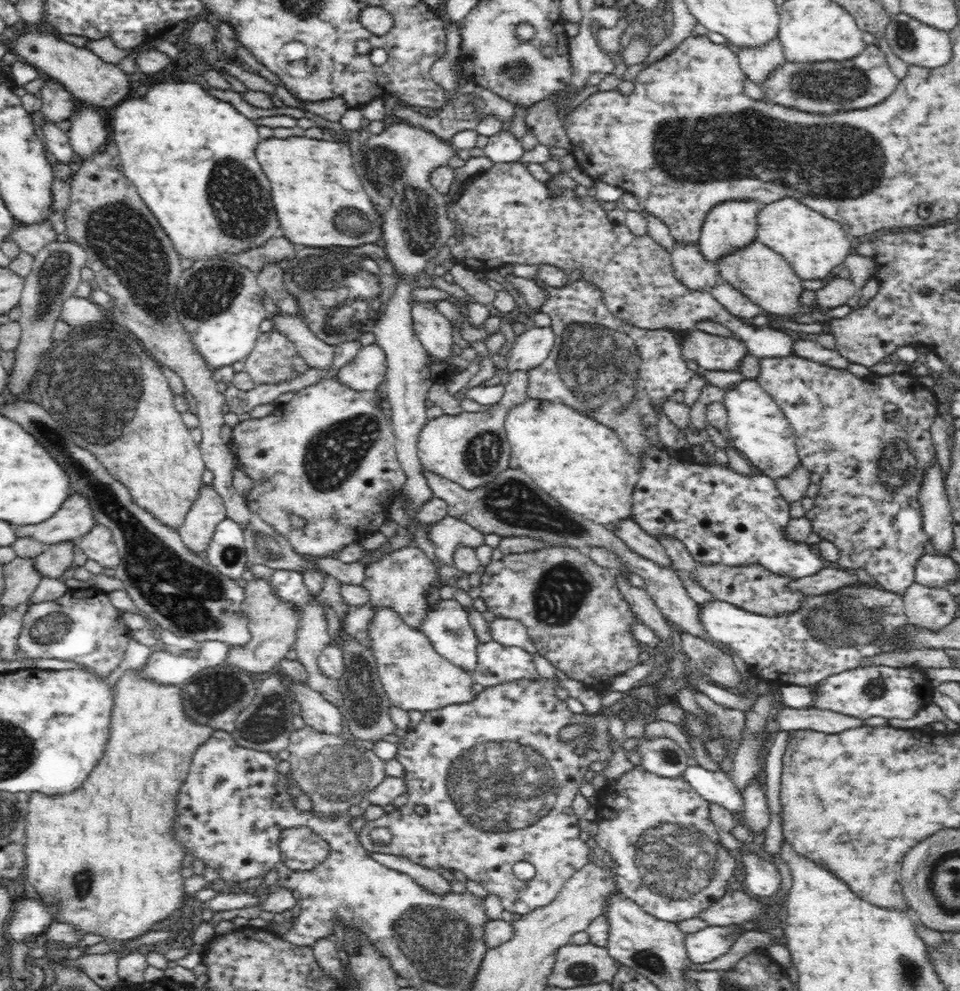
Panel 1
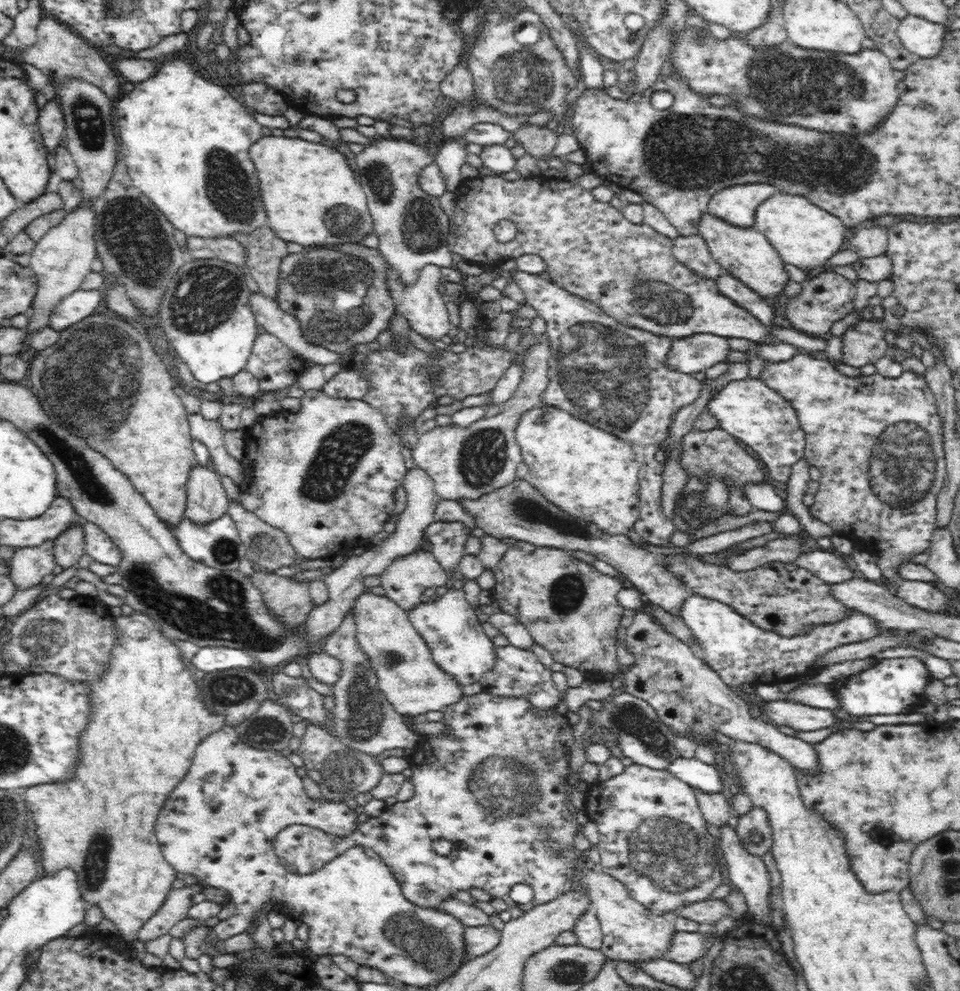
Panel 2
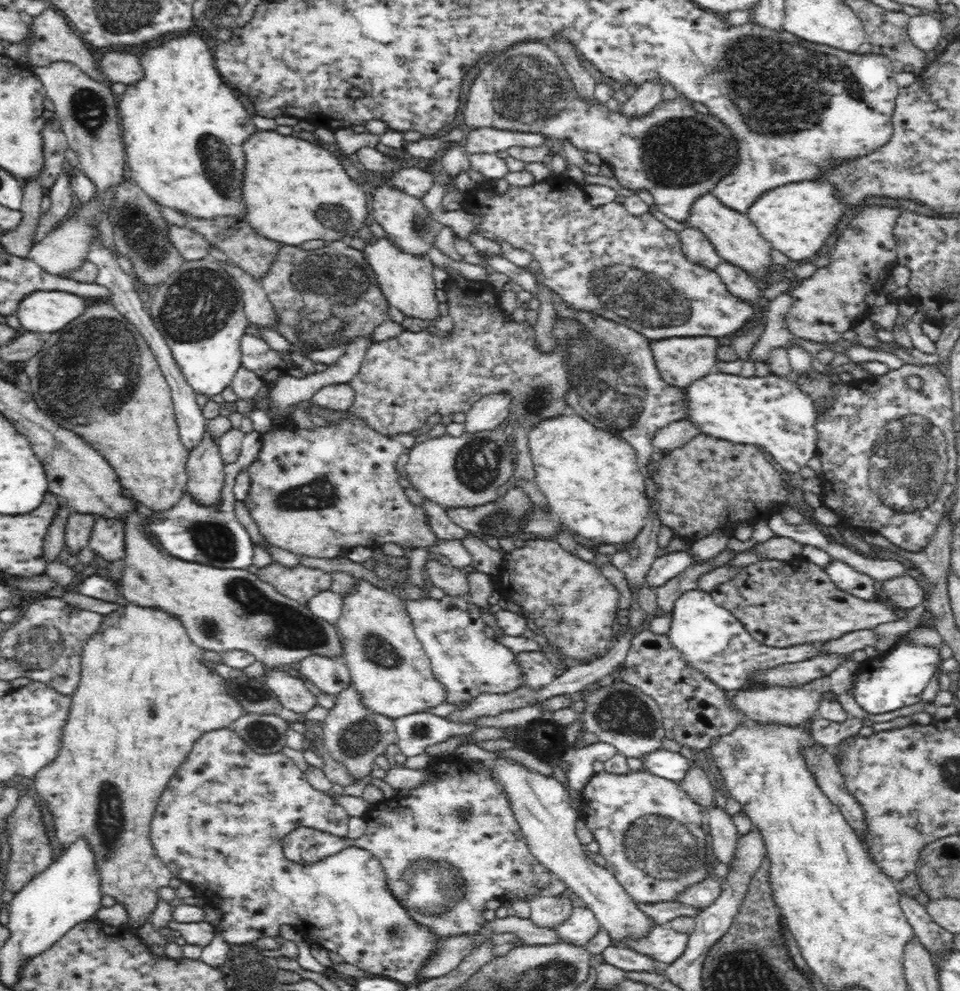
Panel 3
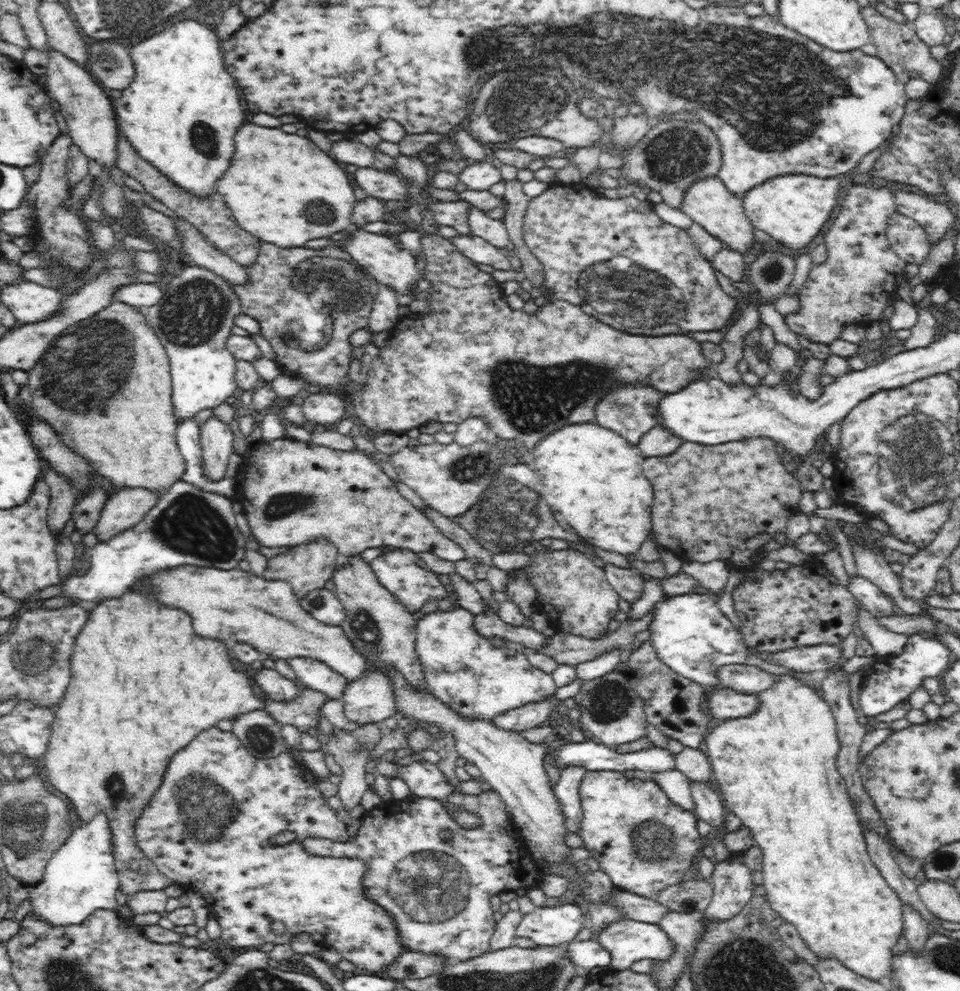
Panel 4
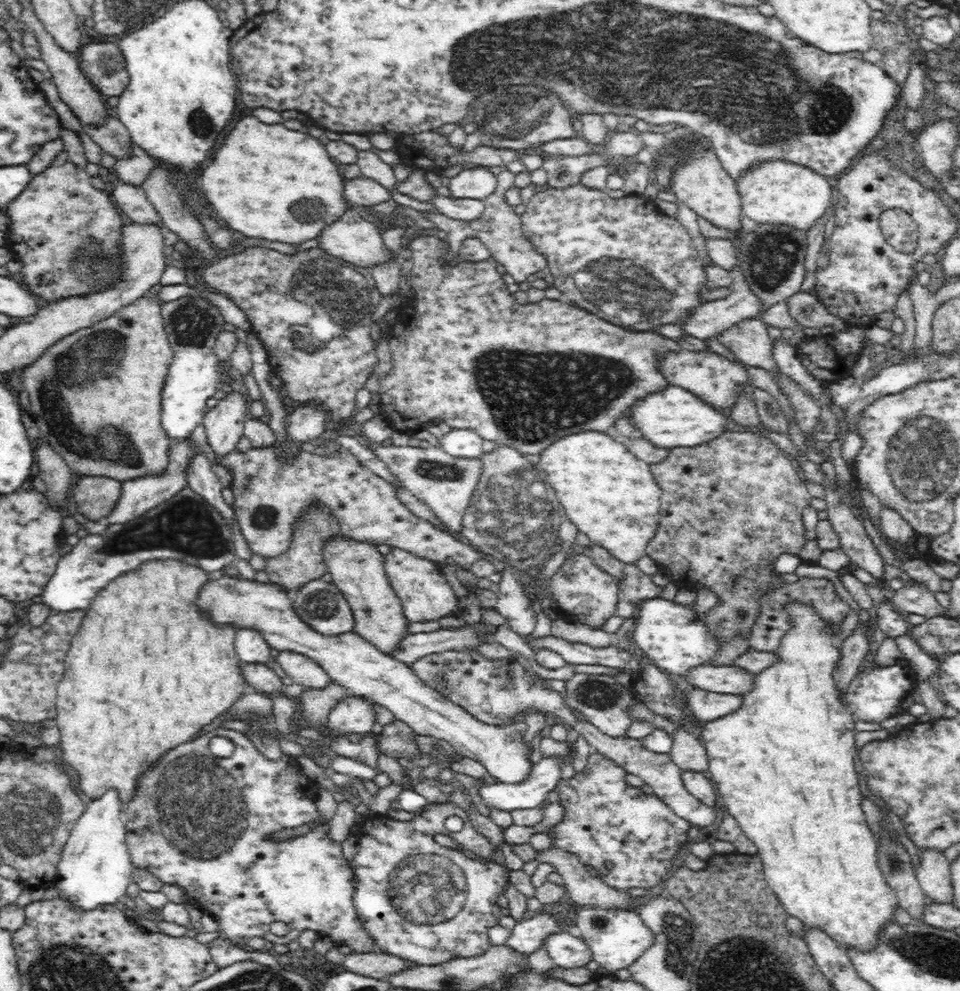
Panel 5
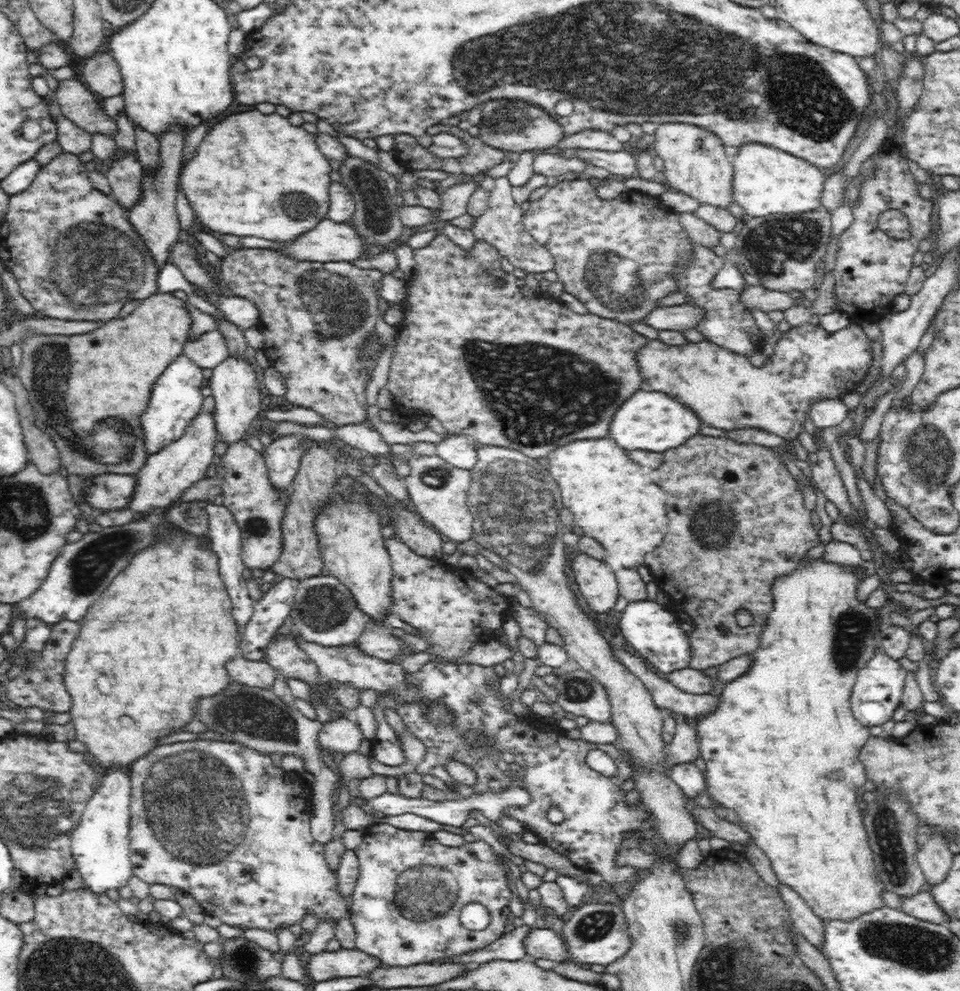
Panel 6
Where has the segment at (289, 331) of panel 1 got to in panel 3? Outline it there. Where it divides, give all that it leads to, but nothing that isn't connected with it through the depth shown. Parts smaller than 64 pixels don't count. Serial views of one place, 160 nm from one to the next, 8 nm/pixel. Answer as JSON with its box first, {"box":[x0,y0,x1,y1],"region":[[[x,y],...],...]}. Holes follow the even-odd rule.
{"box":[224,264,276,329],"region":[[[224,264],[226,272],[233,276],[244,292],[244,314],[251,325],[274,329],[276,327],[276,309],[272,307],[266,291],[259,279],[242,270],[238,265]]]}

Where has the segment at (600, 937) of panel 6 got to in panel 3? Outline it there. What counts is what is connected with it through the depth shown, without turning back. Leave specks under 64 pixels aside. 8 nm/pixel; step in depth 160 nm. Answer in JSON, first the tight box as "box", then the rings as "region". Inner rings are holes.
{"box":[623,924,688,964],"region":[[[658,924],[641,939],[624,939],[623,945],[655,961],[672,964],[687,949],[688,939],[686,933]]]}

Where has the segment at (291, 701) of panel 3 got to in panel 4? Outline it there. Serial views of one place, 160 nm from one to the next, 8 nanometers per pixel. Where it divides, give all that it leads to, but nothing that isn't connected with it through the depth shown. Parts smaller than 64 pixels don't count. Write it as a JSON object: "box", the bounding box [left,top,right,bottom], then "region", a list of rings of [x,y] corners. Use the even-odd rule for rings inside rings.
{"box":[254,667,303,702],"region":[[[262,667],[254,676],[256,682],[262,686],[263,692],[272,700],[280,702],[293,701],[303,688],[297,680],[288,679],[276,670]]]}

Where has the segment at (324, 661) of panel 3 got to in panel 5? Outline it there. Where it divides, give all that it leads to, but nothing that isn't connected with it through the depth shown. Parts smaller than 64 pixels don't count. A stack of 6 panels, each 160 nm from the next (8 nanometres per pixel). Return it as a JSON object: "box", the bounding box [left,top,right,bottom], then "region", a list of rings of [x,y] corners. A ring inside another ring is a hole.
{"box":[277,651,332,689],"region":[[[283,651],[278,654],[277,662],[287,674],[287,681],[294,684],[303,684],[310,689],[323,689],[332,683],[326,671],[305,655],[296,654],[294,651]]]}

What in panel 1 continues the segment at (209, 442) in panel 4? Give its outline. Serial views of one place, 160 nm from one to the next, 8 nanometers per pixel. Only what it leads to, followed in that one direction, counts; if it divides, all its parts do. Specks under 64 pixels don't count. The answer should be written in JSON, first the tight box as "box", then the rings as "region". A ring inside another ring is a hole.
{"box":[176,481,227,557],"region":[[[211,481],[204,483],[199,489],[199,498],[176,532],[181,536],[185,547],[194,555],[204,557],[208,543],[214,538],[218,523],[227,518],[227,510],[222,497],[214,490]]]}

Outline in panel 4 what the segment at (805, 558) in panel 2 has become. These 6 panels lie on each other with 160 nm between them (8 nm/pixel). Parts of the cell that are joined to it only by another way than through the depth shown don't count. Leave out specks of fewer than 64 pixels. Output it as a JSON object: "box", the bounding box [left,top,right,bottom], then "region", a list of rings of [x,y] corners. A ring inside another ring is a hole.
{"box":[844,574,897,617],"region":[[[856,574],[855,576],[848,576],[848,579],[849,582],[844,585],[845,588],[874,617],[889,616],[897,612],[892,600],[878,586],[874,585],[869,578]]]}

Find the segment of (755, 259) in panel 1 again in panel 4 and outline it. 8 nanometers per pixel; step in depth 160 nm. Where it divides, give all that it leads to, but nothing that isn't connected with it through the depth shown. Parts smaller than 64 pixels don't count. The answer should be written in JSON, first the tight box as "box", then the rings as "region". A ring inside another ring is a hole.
{"box":[681,177,756,256],"region":[[[717,177],[698,179],[687,188],[684,195],[681,211],[688,215],[694,223],[706,229],[710,235],[716,237],[718,241],[722,241],[722,246],[732,251],[740,253],[744,256],[754,246],[754,232],[756,229],[746,216],[743,207],[743,199],[737,195],[730,193],[726,189],[721,179]]]}

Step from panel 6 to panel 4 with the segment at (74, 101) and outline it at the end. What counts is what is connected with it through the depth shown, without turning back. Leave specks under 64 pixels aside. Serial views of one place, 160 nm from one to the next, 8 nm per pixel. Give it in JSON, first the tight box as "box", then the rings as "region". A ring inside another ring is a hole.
{"box":[116,134,262,267],"region":[[[121,134],[117,145],[118,156],[116,165],[120,170],[123,170],[125,175],[140,182],[143,188],[146,189],[146,192],[152,194],[154,198],[162,202],[162,204],[165,204],[170,210],[174,210],[182,219],[194,225],[208,239],[208,242],[212,243],[221,251],[224,251],[238,264],[241,264],[243,267],[249,267],[256,261],[262,241],[244,230],[237,223],[235,216],[226,206],[225,201],[220,195],[214,195],[205,199],[194,197],[194,195],[173,184],[158,169],[142,159],[134,151],[134,147],[130,145],[130,141],[126,137],[121,136]]]}

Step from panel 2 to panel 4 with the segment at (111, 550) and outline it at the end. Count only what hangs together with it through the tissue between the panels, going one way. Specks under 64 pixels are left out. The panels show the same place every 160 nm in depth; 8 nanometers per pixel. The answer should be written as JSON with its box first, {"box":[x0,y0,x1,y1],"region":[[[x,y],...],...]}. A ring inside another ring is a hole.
{"box":[93,487,162,543],"region":[[[138,487],[119,488],[115,495],[106,500],[104,508],[100,514],[99,522],[93,530],[100,543],[106,543],[108,540],[115,538],[116,535],[122,534],[123,531],[130,530],[131,527],[140,523],[148,511],[154,508],[162,494],[157,491],[139,489]]]}

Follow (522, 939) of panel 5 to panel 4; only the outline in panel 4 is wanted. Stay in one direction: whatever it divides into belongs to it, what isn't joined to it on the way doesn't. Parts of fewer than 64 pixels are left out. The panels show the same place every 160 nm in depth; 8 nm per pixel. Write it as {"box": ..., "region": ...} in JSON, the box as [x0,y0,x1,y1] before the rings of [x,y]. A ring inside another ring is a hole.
{"box":[515,904,588,946],"region":[[[565,904],[555,907],[535,907],[517,926],[515,936],[530,938],[540,946],[566,946],[582,928],[588,925],[588,918],[578,905]]]}

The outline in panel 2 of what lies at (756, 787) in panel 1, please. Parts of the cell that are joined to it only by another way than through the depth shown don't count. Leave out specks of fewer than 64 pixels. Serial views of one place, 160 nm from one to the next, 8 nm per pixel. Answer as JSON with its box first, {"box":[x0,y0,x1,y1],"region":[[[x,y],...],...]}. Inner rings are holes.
{"box":[735,806,773,856],"region":[[[755,806],[739,816],[735,831],[750,854],[762,856],[773,845],[773,830],[767,813]]]}

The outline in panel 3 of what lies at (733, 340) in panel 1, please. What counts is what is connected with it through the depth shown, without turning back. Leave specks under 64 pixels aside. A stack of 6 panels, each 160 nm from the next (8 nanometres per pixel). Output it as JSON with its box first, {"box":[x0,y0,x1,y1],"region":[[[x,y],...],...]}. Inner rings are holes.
{"box":[651,336,721,389],"region":[[[710,336],[674,337],[668,340],[651,341],[651,352],[655,358],[655,365],[664,381],[675,388],[686,389],[692,382],[704,378],[714,372],[718,362],[716,350],[721,346],[718,339]]]}

